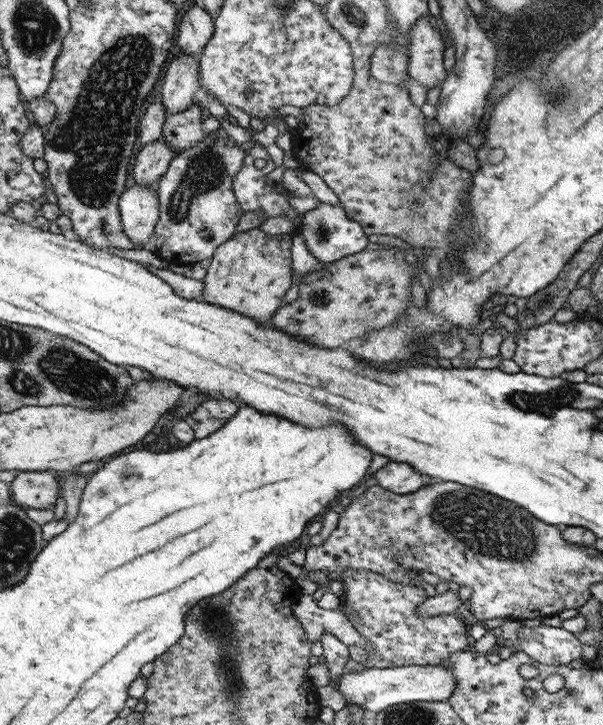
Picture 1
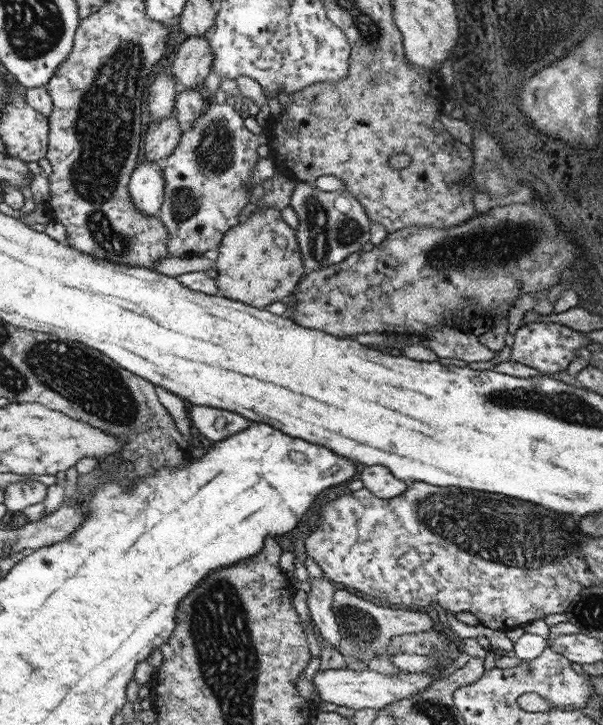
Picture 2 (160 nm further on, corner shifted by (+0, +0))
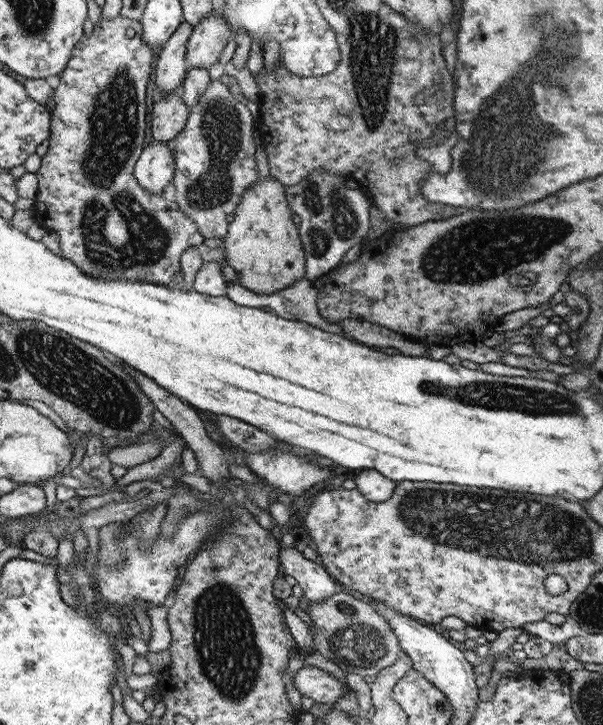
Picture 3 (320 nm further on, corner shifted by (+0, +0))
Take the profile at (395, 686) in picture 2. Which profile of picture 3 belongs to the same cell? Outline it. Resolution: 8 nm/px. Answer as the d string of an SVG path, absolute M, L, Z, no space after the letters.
M302 666L292 682L300 694L312 698L315 702L334 704L346 692L344 684L316 666Z

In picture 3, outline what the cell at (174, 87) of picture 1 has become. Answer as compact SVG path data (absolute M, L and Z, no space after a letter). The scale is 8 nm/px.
M213 10L195 27L187 42L187 68L209 69L228 44L230 25L223 12Z

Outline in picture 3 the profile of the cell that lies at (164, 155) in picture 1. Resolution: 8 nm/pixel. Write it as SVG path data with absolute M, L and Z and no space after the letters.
M180 88L171 93L166 93L160 96L153 105L154 113L152 116L152 122L150 122L150 132L152 132L152 142L170 142L173 141L187 124L187 118L189 116L189 109L184 102L183 96L180 93Z

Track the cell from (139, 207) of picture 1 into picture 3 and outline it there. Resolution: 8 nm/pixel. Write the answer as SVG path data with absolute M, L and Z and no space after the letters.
M150 142L137 161L134 176L138 184L150 194L162 194L162 191L173 182L177 166L174 164L174 153L167 142Z

